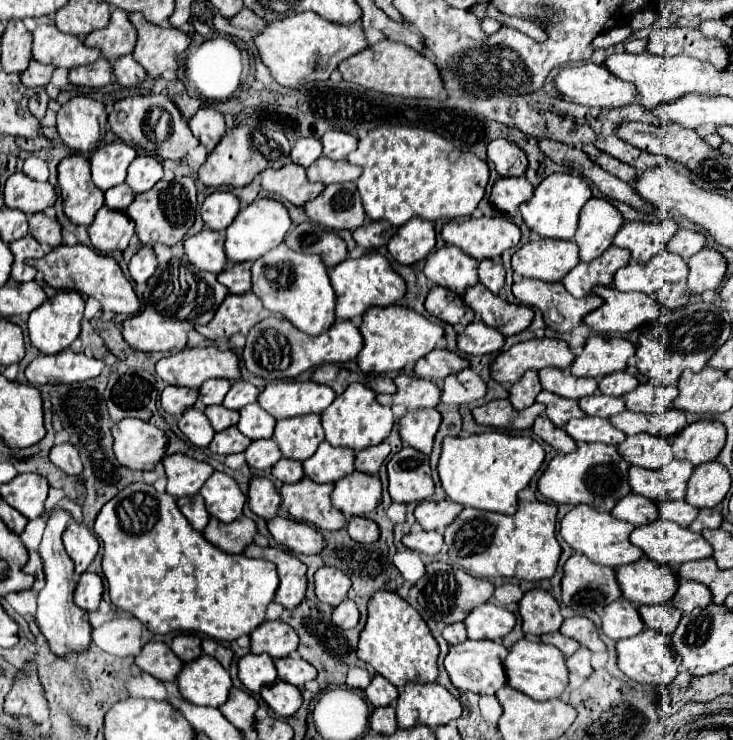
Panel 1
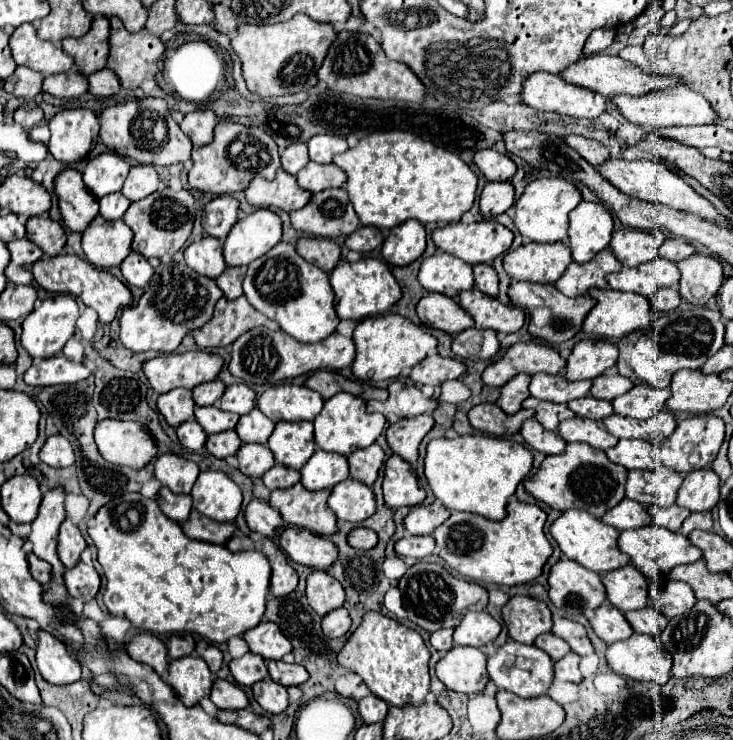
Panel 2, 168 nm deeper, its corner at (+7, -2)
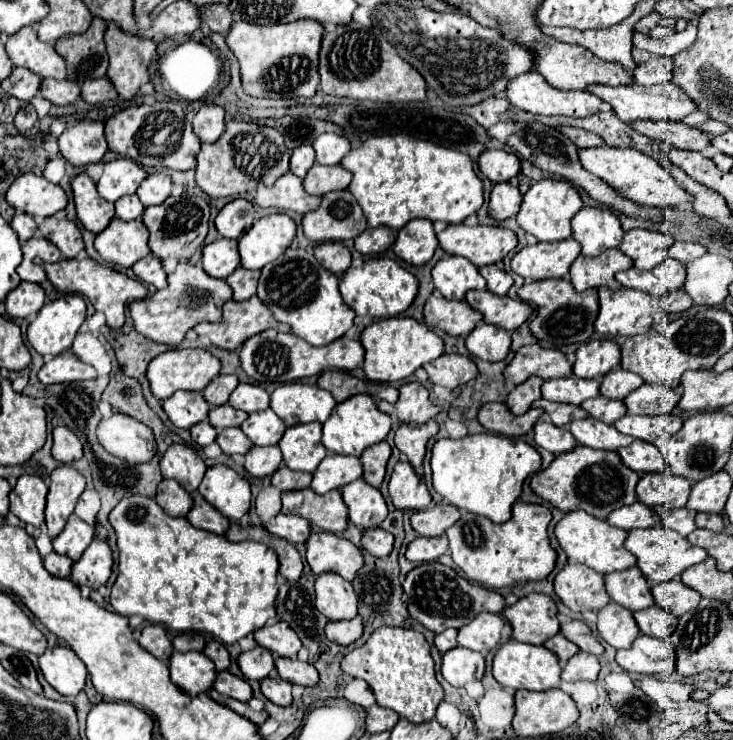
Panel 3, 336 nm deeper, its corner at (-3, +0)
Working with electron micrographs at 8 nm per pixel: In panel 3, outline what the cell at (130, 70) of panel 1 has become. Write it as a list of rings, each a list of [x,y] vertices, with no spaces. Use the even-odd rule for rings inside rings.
[[[104,76],[104,78],[88,80],[88,82],[82,84],[82,98],[88,104],[100,104],[100,102],[106,102],[106,100],[116,100],[118,98],[118,92],[112,86],[110,78]]]

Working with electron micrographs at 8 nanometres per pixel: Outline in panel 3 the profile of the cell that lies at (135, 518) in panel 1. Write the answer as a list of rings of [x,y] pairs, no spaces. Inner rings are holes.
[[[130,496],[118,502],[118,506],[108,514],[108,522],[112,524],[116,538],[118,538],[118,578],[112,586],[112,594],[110,594],[110,604],[112,608],[122,614],[122,616],[134,616],[140,614],[142,618],[146,618],[152,624],[164,624],[176,632],[204,632],[204,634],[212,634],[216,638],[220,638],[224,644],[234,644],[236,640],[256,632],[258,628],[262,628],[274,614],[274,598],[278,594],[276,588],[276,576],[278,576],[278,558],[276,552],[272,548],[268,548],[266,544],[258,544],[258,542],[230,542],[224,536],[212,534],[212,532],[204,532],[204,530],[196,530],[186,518],[172,518],[168,514],[164,514],[164,510],[156,504],[156,500],[148,498],[148,496]]]

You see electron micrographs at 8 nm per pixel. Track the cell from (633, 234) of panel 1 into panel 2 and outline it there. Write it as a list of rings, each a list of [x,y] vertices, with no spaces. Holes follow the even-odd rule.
[[[624,228],[624,230],[618,230],[612,234],[610,250],[624,266],[634,268],[634,266],[654,260],[658,256],[658,248],[662,246],[664,240],[666,240],[666,236],[658,230],[646,232],[646,230]]]

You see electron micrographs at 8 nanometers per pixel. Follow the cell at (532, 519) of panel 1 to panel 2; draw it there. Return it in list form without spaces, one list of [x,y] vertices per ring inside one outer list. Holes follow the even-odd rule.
[[[512,498],[504,522],[492,522],[470,512],[452,512],[450,518],[432,532],[432,536],[440,548],[438,554],[458,574],[474,582],[516,586],[538,578],[542,566],[552,554],[552,546],[544,536],[544,522],[546,512],[542,508]]]

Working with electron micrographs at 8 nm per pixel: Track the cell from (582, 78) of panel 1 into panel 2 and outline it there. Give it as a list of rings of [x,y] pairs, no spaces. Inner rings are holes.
[[[550,72],[530,74],[526,78],[526,82],[522,84],[520,98],[522,98],[522,104],[526,104],[534,110],[556,112],[556,114],[566,114],[566,116],[574,116],[574,118],[598,118],[606,110],[606,98],[602,94],[568,84],[558,74],[550,74]]]

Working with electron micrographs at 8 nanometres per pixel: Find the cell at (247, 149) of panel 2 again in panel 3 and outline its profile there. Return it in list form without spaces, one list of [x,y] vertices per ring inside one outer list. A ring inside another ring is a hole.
[[[236,122],[226,124],[226,132],[214,144],[202,144],[196,164],[196,184],[210,198],[230,198],[242,192],[252,192],[260,182],[272,186],[282,174],[288,172],[290,152],[284,146],[284,138],[276,128]]]

